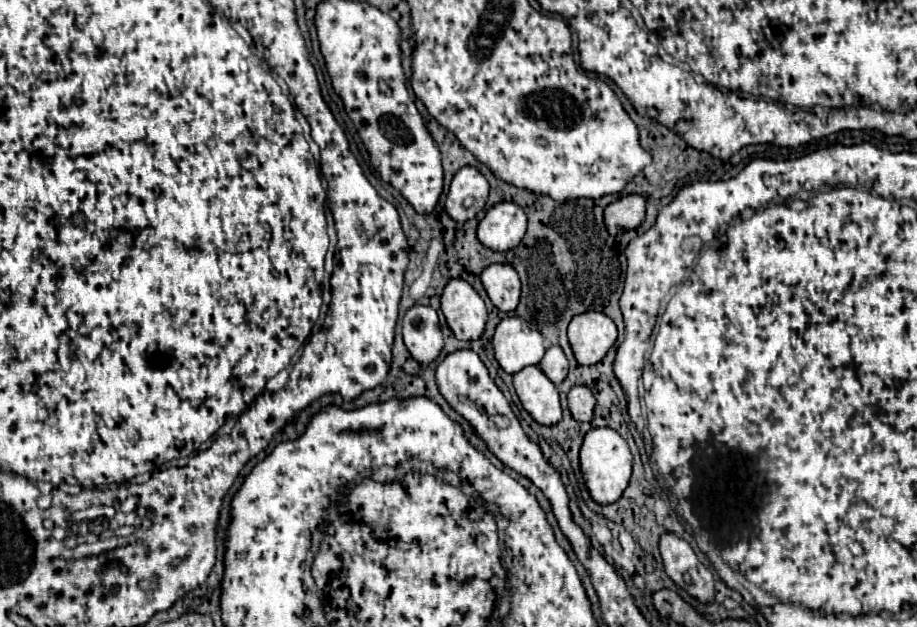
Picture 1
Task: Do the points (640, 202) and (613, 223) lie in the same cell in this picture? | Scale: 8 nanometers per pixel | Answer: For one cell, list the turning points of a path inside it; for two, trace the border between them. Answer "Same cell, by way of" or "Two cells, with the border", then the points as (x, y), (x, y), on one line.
Same cell, by way of (623, 207)

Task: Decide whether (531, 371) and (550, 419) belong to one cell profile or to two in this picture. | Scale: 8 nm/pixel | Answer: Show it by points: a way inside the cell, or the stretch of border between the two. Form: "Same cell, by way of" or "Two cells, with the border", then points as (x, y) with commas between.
Same cell, by way of (549, 406)

